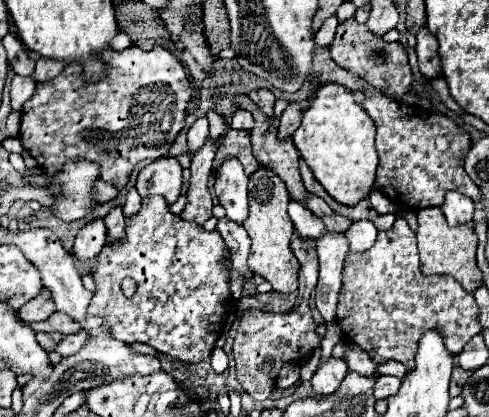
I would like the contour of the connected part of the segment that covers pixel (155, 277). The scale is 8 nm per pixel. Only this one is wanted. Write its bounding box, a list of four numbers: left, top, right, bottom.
[88,196,232,364]

